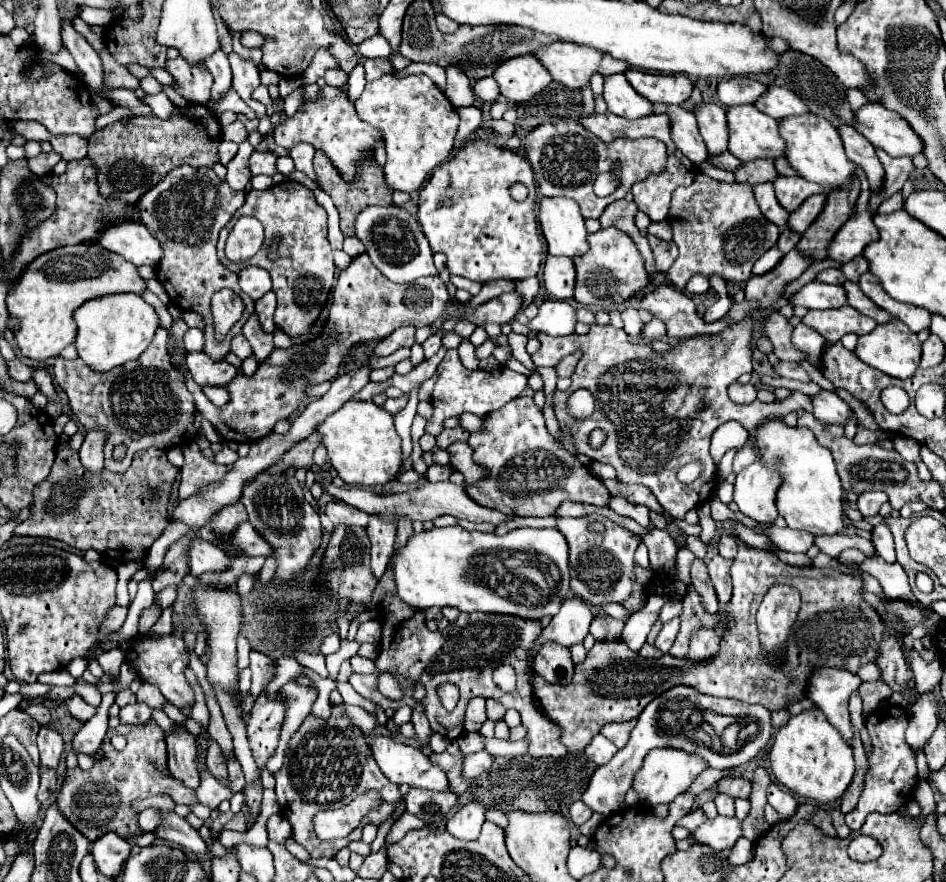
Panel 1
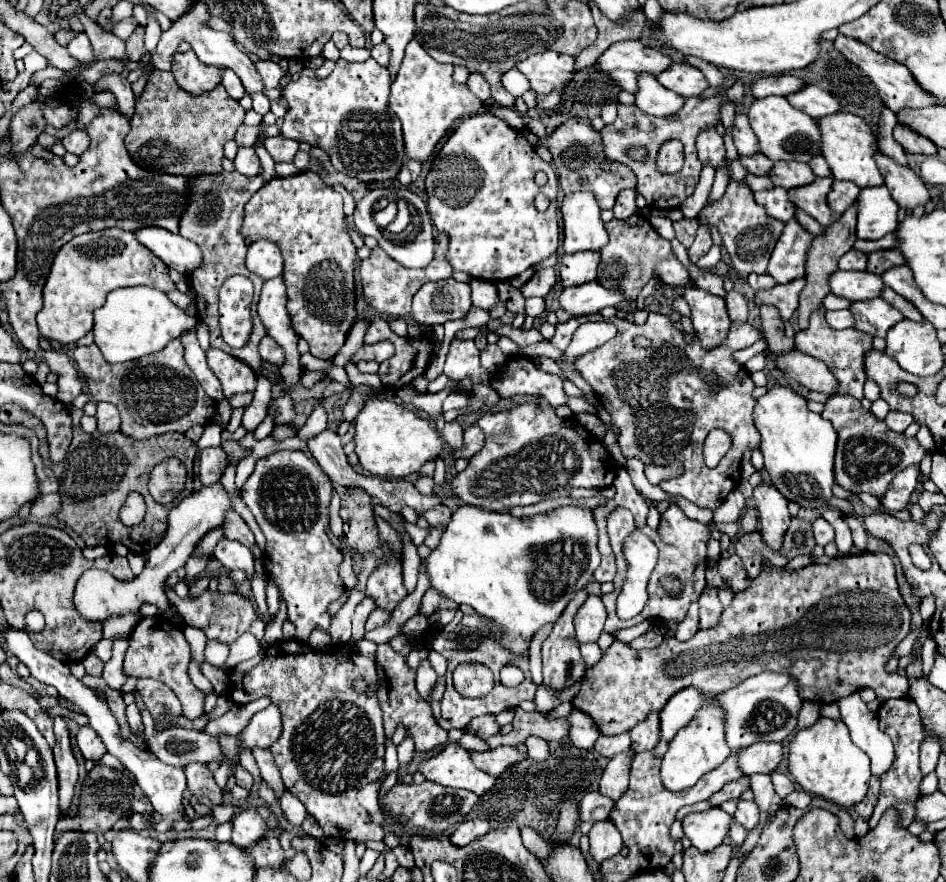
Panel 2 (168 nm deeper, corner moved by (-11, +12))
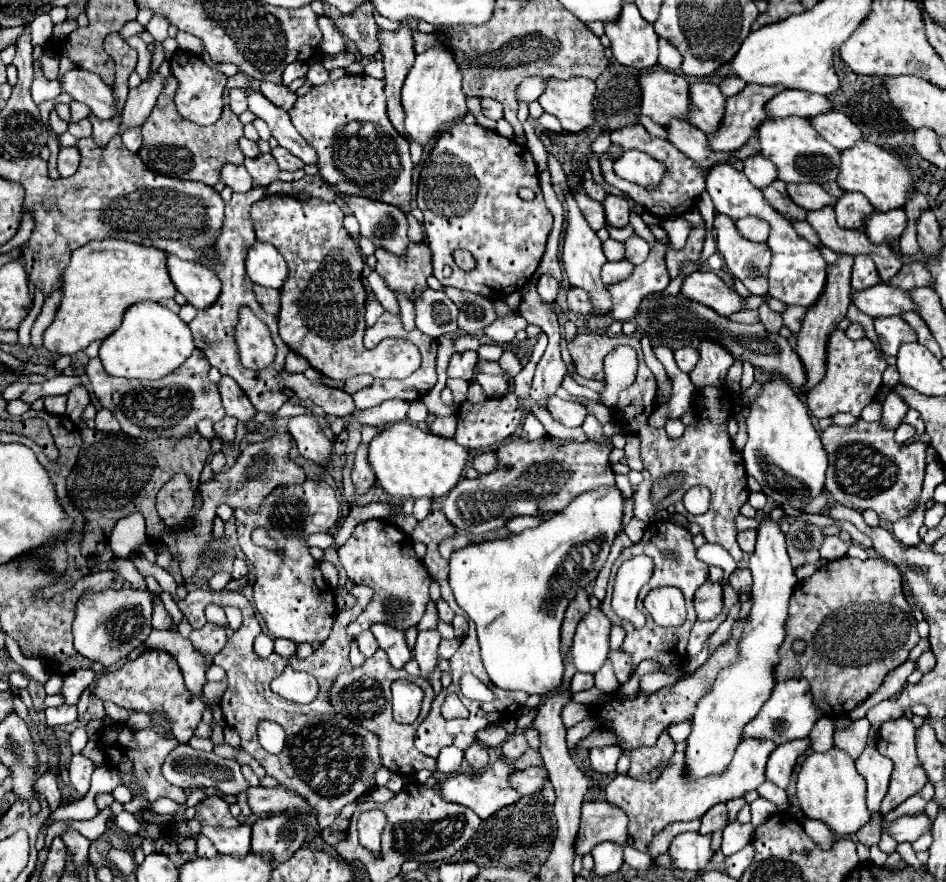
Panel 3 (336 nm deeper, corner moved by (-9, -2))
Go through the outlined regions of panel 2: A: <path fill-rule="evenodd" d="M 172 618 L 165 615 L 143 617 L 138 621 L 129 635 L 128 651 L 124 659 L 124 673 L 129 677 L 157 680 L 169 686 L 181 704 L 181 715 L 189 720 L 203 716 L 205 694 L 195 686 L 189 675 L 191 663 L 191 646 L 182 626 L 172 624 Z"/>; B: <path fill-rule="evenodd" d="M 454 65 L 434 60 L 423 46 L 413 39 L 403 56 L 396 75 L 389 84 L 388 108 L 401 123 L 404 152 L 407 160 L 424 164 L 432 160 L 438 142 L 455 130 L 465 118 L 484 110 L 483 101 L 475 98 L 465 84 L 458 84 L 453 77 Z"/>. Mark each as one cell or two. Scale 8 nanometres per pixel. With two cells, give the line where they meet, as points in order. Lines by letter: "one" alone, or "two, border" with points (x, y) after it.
A: one
B: one

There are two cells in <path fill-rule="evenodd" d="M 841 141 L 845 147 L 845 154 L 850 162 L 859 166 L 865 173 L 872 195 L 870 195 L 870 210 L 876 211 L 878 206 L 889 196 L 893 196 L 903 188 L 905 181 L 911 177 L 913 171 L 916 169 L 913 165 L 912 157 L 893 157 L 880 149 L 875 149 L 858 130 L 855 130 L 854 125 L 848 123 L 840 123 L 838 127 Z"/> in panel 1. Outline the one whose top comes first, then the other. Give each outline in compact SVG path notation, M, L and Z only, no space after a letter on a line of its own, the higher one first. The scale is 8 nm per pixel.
M840 123L838 131L841 135L841 141L844 144L848 160L863 170L871 191L882 191L885 169L876 156L874 146L868 142L863 134L855 130L854 125Z
M876 149L876 156L885 169L883 187L880 192L873 192L870 195L870 210L876 211L878 206L889 196L893 196L903 188L905 181L911 177L916 169L912 157L893 157L885 151Z

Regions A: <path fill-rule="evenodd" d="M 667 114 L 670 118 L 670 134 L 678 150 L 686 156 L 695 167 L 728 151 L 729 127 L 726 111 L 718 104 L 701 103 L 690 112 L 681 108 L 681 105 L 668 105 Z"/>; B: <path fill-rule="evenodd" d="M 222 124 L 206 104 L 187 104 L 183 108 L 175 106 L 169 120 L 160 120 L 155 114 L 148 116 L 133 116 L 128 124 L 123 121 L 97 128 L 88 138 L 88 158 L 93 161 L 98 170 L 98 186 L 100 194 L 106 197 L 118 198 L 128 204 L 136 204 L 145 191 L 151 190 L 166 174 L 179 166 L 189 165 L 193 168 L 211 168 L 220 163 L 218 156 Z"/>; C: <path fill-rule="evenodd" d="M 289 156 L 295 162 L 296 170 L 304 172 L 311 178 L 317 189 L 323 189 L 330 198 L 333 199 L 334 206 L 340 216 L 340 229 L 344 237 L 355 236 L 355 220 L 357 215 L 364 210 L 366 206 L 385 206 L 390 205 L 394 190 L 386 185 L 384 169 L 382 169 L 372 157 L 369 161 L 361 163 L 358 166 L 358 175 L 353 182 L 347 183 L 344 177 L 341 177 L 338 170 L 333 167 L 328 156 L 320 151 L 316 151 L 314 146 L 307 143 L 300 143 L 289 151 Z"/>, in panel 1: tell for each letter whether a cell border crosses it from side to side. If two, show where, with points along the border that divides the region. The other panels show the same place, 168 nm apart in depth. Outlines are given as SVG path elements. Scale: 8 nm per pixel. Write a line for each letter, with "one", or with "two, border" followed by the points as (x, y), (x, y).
A: two, border (693, 111), (692, 114), (696, 118), (697, 128), (706, 147), (708, 159)
B: one
C: two, border (316, 151), (312, 157), (312, 163), (317, 181), (322, 188)

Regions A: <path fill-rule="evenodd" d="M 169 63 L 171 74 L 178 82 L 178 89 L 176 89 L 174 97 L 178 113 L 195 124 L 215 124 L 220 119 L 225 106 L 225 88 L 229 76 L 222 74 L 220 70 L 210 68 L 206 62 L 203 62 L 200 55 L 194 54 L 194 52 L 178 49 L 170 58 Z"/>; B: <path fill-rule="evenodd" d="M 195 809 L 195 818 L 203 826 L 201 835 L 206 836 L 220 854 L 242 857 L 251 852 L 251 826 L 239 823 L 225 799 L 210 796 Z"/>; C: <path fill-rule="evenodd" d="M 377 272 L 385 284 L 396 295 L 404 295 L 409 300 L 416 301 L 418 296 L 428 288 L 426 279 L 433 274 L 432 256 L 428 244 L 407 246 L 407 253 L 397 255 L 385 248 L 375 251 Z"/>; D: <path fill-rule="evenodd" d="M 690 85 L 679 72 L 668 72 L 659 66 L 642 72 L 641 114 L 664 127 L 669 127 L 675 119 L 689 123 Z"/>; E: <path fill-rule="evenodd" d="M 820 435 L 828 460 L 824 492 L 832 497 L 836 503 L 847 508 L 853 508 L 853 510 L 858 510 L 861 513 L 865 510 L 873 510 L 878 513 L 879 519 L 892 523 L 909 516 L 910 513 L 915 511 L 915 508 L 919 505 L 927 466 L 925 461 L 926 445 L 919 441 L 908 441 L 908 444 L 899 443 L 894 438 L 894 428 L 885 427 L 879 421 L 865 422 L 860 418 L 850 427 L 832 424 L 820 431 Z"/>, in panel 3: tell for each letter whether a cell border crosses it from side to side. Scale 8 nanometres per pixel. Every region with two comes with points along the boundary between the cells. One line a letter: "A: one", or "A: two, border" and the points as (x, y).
A: one
B: two, border (239, 825), (225, 827), (222, 825), (205, 824), (203, 826)
C: one
D: one
E: one

